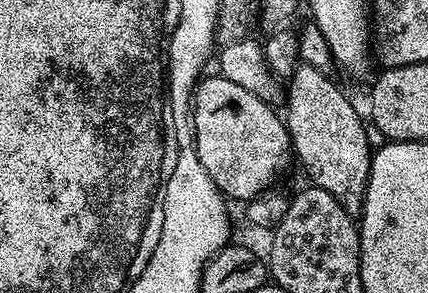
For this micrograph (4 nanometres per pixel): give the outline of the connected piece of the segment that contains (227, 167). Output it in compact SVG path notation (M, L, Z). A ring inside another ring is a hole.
M213 76L199 80L192 101L196 155L223 195L249 203L271 188L270 180L281 165L292 161L290 132L269 103L252 95L252 91L244 91L232 79Z

